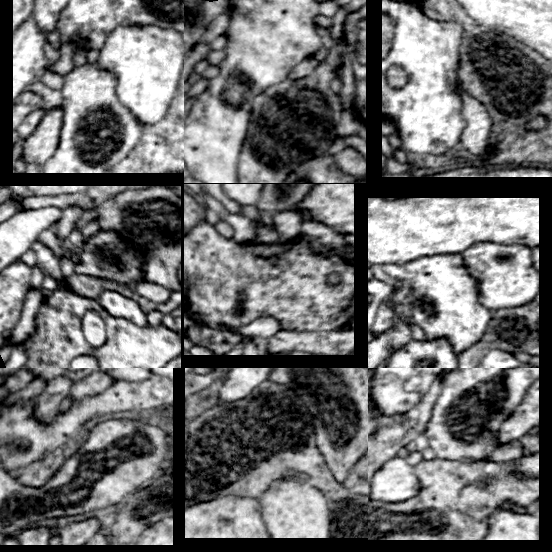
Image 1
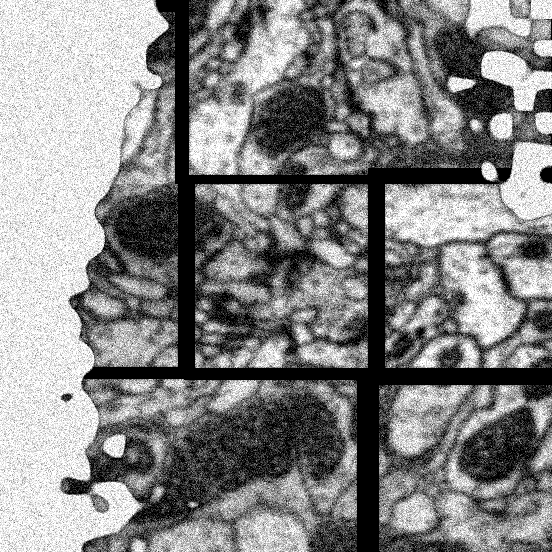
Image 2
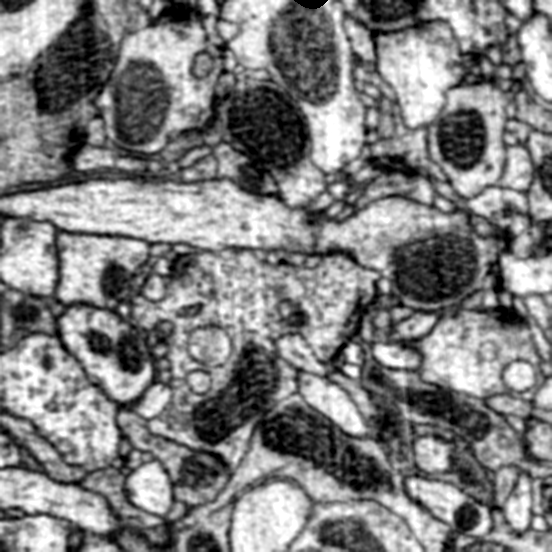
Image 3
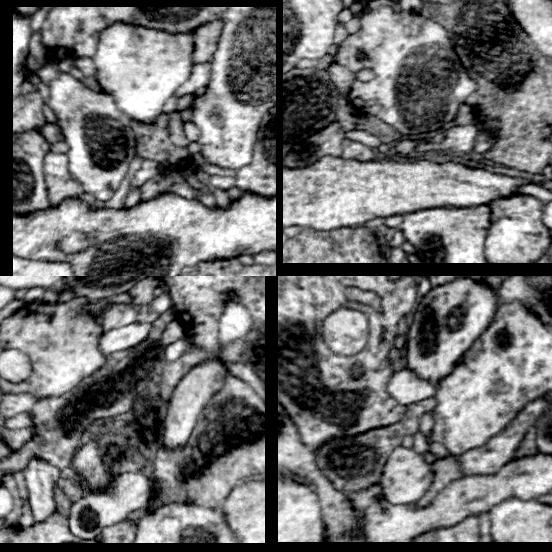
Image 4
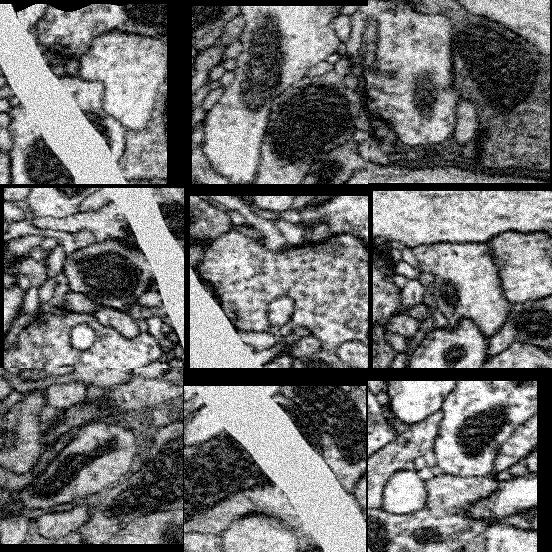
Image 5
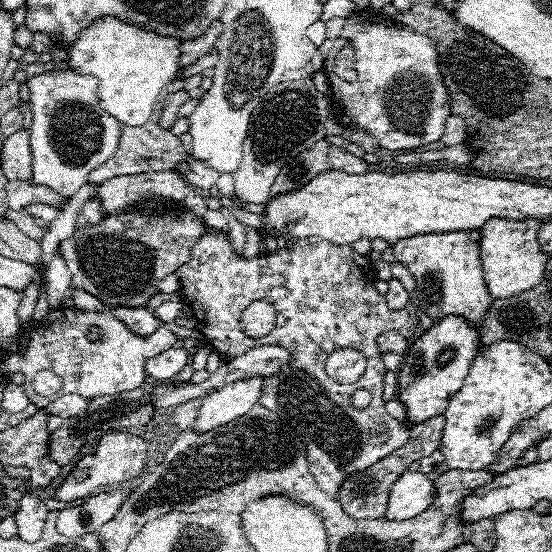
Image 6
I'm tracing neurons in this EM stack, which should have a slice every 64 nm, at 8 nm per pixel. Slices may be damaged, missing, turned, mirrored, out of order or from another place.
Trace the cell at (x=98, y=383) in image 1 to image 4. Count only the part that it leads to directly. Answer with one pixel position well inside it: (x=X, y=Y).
(x=11, y=405)

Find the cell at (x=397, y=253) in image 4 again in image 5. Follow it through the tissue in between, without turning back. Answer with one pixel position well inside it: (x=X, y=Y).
(x=413, y=294)

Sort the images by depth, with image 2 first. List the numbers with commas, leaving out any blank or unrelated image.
2, 1, 5, 6, 3, 4

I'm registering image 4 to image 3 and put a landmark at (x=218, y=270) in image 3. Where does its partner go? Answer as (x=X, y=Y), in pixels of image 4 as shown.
(x=335, y=247)

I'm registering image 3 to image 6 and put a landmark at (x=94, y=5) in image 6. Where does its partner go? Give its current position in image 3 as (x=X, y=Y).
(x=447, y=18)

